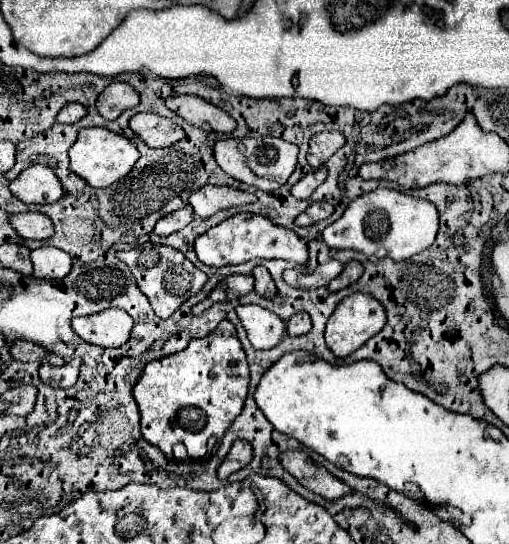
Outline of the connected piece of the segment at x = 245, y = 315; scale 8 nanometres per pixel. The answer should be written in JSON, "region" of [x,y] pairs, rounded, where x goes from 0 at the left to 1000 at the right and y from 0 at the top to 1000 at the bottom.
{"region":[[[499,559],[468,563],[464,577],[487,610],[491,632],[507,643],[542,636],[562,614],[558,592],[538,574],[515,566],[515,563],[499,563]]]}

